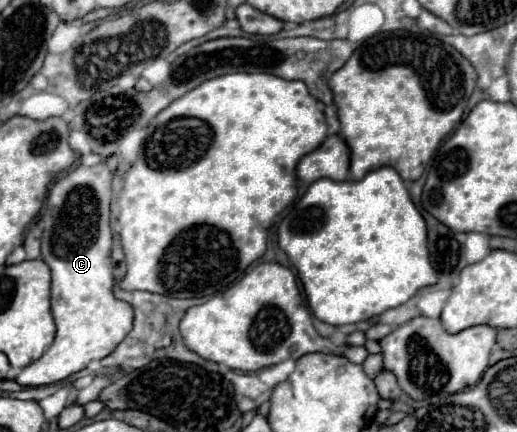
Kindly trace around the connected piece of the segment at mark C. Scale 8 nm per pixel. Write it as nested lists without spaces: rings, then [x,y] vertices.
[[[100,162],[100,164],[96,164],[96,166],[78,166],[76,170],[72,170],[72,172],[66,174],[64,178],[60,178],[60,180],[52,186],[52,190],[50,190],[50,194],[48,194],[46,204],[48,204],[50,208],[46,210],[46,218],[44,218],[44,222],[42,222],[42,226],[44,226],[44,234],[42,234],[42,260],[44,260],[44,262],[48,264],[48,268],[52,270],[52,314],[54,314],[58,332],[56,332],[56,338],[54,338],[52,346],[44,352],[44,356],[38,358],[36,362],[28,364],[26,368],[22,368],[20,376],[16,378],[16,382],[22,384],[22,386],[48,386],[48,384],[56,384],[56,382],[60,382],[60,380],[66,380],[68,376],[72,376],[72,374],[84,370],[84,368],[88,366],[90,360],[102,360],[102,358],[106,358],[106,356],[126,338],[126,334],[132,330],[132,322],[134,322],[132,306],[130,306],[128,302],[124,302],[124,300],[118,300],[118,298],[114,296],[114,292],[112,292],[112,288],[114,288],[112,262],[110,262],[112,232],[110,232],[110,224],[108,224],[108,218],[110,218],[110,186],[112,186],[112,172],[110,172],[110,168],[106,166],[106,162]]]

